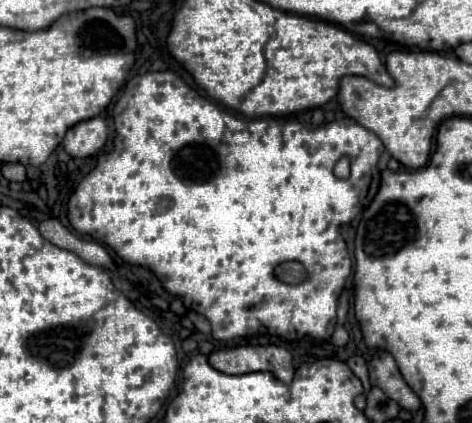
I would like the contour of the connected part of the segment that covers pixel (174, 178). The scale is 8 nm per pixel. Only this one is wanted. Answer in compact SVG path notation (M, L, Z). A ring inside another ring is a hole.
M157 71L157 73L145 73L145 75L133 77L114 103L113 121L117 131L113 151L99 156L96 166L83 177L83 181L77 185L75 193L69 199L69 221L73 223L73 229L77 233L91 235L99 243L103 241L107 247L117 251L117 255L127 263L149 267L159 277L165 291L183 297L189 309L209 319L213 327L213 337L219 341L247 337L257 333L261 327L285 339L301 339L305 335L315 339L329 339L333 335L333 329L337 323L337 315L335 315L337 299L351 273L351 259L347 253L347 245L339 235L339 229L343 223L349 223L351 219L355 219L355 215L371 203L371 183L375 179L373 171L377 169L377 161L383 151L383 143L379 141L379 137L375 137L375 133L361 127L357 121L349 117L313 130L303 127L303 124L296 120L285 120L283 123L273 117L254 119L235 117L227 113L223 107L219 107L215 101L201 97L175 71ZM343 153L355 153L351 161L349 179L337 179L333 175L333 167ZM283 261L303 263L307 269L307 275L311 275L311 281L303 281L301 285L285 285L277 281L273 277L273 269L277 267L277 263L283 263Z

